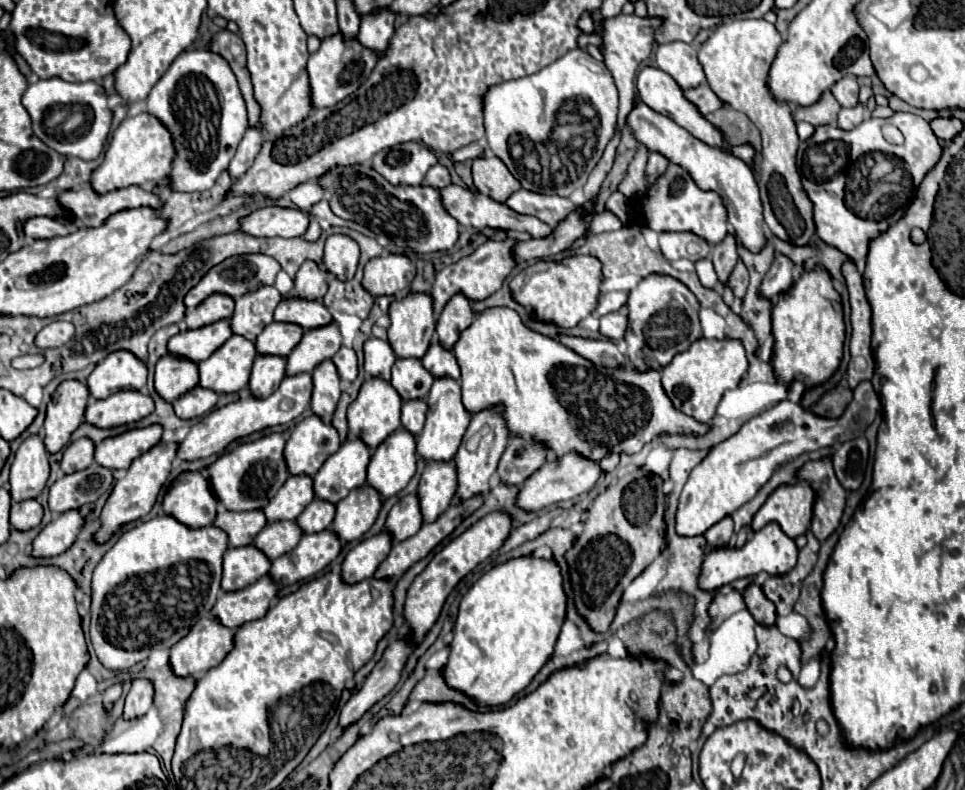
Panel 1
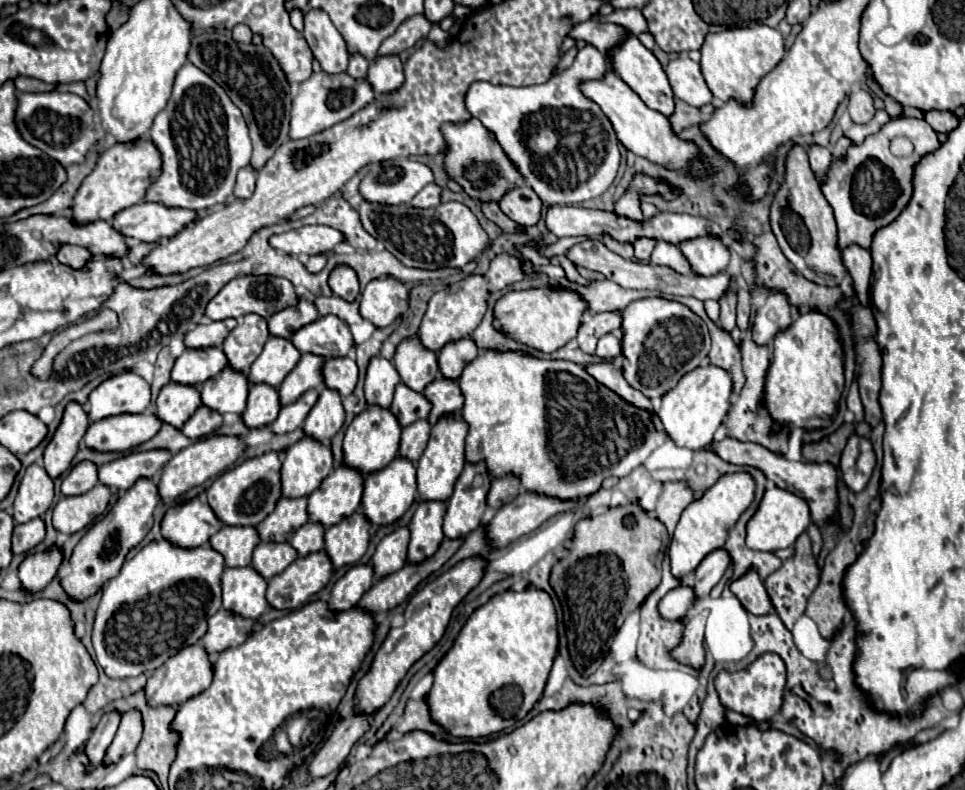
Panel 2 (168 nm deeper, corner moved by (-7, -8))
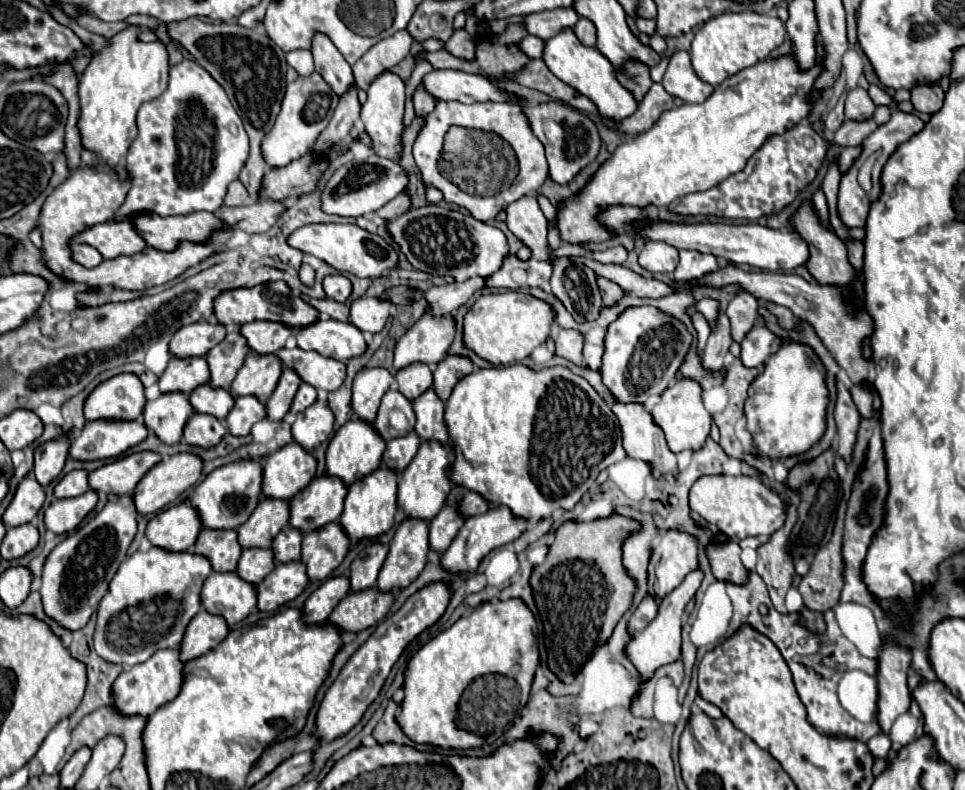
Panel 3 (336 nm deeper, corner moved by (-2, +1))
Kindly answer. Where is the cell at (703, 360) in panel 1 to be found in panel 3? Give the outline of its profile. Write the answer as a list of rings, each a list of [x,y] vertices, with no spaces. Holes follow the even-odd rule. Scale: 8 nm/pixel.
[[[681,379],[675,385],[667,387],[661,395],[661,401],[651,411],[655,423],[663,429],[667,445],[671,451],[683,451],[683,449],[699,449],[703,447],[709,425],[711,425],[711,413],[703,405],[703,387],[695,379]]]

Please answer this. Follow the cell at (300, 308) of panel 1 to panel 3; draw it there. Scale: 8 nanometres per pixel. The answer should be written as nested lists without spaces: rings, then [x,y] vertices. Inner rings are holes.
[[[319,319],[303,329],[295,329],[297,345],[301,349],[313,349],[325,357],[347,361],[361,355],[367,349],[363,333],[349,321]]]

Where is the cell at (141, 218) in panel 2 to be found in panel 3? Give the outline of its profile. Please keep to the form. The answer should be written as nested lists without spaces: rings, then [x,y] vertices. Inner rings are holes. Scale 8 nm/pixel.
[[[143,213],[143,217],[135,217],[133,225],[149,247],[171,251],[179,241],[205,241],[223,223],[213,213],[187,213],[187,217],[155,217],[155,213]]]

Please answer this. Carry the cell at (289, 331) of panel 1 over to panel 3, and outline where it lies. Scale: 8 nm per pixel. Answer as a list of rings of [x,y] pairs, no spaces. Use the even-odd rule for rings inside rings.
[[[247,353],[243,367],[237,371],[235,381],[231,383],[231,393],[235,397],[239,395],[255,395],[261,401],[265,401],[283,371],[283,363],[275,353],[269,353],[267,357],[259,357],[259,353]]]

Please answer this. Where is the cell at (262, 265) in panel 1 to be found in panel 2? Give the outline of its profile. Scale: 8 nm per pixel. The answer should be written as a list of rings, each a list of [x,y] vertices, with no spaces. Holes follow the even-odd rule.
[[[244,276],[244,278],[234,278],[228,282],[212,302],[206,306],[206,316],[210,320],[226,320],[226,318],[240,318],[246,314],[258,314],[262,318],[270,318],[272,314],[296,306],[298,296],[294,292],[292,282],[286,278],[272,278],[272,276]]]

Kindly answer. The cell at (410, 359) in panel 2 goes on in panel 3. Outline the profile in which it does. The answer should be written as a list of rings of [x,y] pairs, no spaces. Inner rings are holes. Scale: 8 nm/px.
[[[407,365],[407,369],[399,369],[399,373],[395,373],[395,379],[399,391],[409,399],[415,399],[433,385],[433,375],[429,365]]]

